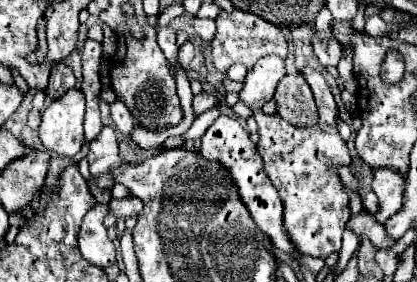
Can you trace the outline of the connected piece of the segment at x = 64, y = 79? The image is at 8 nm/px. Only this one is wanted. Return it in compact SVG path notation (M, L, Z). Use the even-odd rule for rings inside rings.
M54 63L52 71L50 71L50 83L48 83L48 89L46 89L46 95L48 97L54 97L58 99L60 95L64 95L68 89L72 89L76 83L74 79L74 73L68 65L64 63Z

